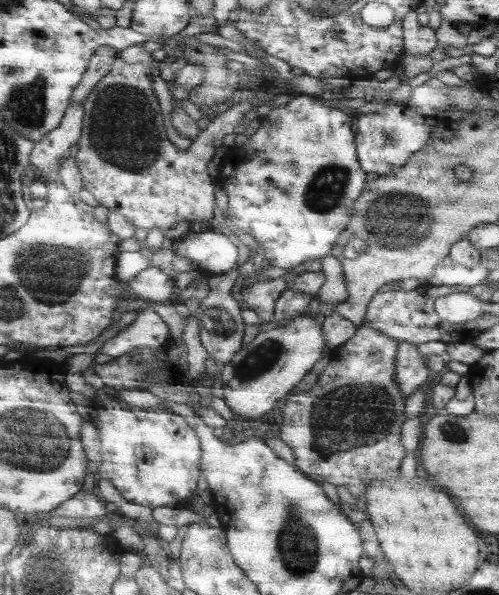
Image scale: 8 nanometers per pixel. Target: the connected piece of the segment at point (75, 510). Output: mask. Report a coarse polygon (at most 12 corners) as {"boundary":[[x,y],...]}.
{"boundary":[[79,492],[41,516],[95,518],[113,512],[97,496]]}

